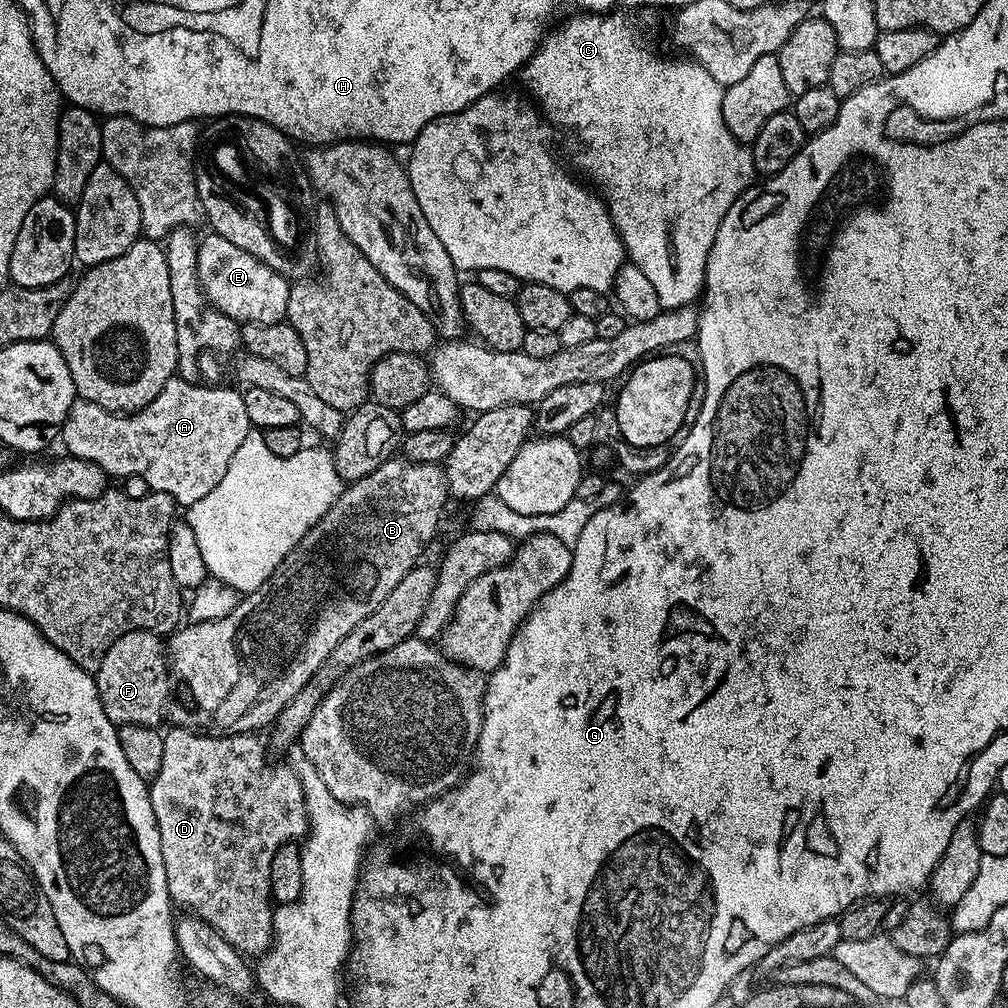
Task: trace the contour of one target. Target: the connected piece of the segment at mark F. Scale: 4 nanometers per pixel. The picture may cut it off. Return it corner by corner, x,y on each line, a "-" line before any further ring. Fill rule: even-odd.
147,630
121,632
110,650
106,650
94,679
102,710
106,710
106,718
110,718
112,724
151,728
163,725
173,681
170,679
170,660
166,655
166,644
160,640
163,639
157,633

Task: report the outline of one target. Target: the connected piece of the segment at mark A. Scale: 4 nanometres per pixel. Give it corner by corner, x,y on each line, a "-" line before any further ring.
173,378
165,382
160,393
145,408
131,414
117,414
78,398
72,403
72,409
62,425
62,440
64,436
67,455
94,462
112,478
141,476
151,491
166,494
177,505
194,504
198,498
206,498
206,494
210,494
210,490
222,482
222,474
226,474
230,458
234,458
238,446
242,446
242,441
253,431
250,418
246,418
243,395
224,387
191,384
190,381

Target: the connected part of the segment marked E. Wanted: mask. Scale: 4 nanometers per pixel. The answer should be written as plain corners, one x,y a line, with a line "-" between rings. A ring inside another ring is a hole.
215,234
199,241
198,270
200,282
211,305
237,322
281,323
288,315
289,281
284,281
283,271
271,268
254,254
226,242

